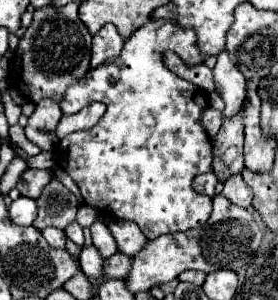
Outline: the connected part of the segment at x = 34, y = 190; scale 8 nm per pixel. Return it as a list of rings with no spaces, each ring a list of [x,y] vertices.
[[[26,170],[20,180],[18,180],[18,190],[22,196],[28,198],[38,198],[38,194],[42,194],[42,190],[46,188],[46,182],[50,182],[52,174],[50,170]]]

